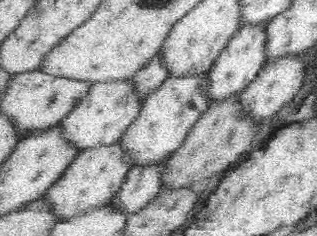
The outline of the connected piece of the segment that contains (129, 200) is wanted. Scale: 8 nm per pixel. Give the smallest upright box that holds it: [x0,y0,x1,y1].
[109,161,166,216]

